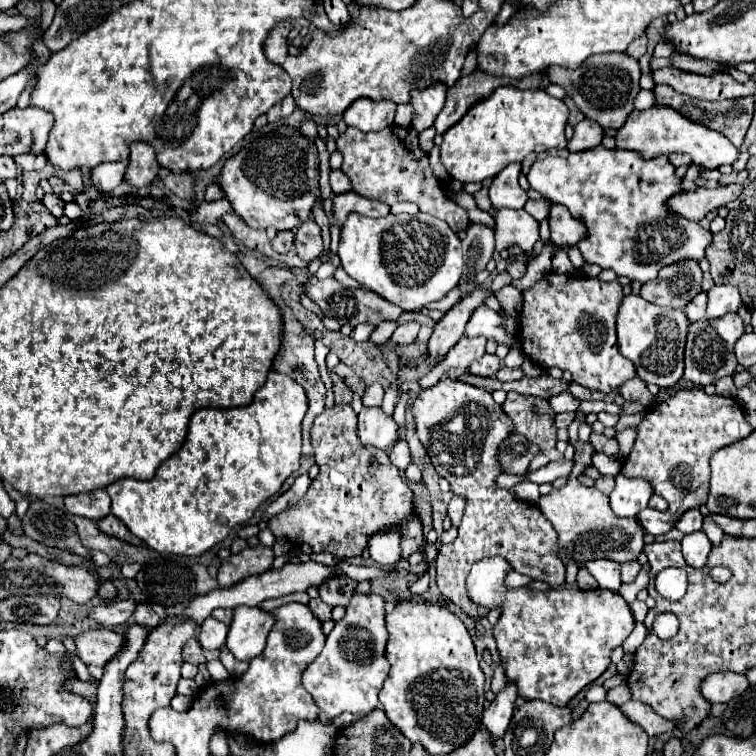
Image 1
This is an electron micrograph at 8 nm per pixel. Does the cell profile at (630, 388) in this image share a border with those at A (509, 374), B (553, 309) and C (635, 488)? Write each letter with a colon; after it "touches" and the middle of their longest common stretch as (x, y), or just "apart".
A: apart
B: touches (624, 382)
C: apart

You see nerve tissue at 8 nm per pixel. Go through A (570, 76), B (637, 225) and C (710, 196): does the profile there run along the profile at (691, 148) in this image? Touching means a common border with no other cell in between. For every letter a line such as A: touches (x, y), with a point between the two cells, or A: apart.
A: touches (625, 119)
B: touches (639, 153)
C: apart

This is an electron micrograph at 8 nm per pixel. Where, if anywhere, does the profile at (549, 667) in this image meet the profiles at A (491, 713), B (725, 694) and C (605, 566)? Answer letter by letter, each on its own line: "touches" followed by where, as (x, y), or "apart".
A: touches (514, 685)
B: apart
C: touches (607, 589)

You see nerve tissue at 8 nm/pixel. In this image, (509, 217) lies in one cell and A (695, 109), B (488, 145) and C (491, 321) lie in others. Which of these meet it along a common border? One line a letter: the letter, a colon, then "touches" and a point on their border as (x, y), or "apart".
A: apart
B: apart
C: apart

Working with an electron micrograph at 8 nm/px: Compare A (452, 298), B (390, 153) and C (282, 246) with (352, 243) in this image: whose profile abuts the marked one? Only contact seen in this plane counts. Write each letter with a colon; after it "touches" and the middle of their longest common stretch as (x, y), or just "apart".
A: touches (440, 299)
B: touches (440, 219)
C: apart

